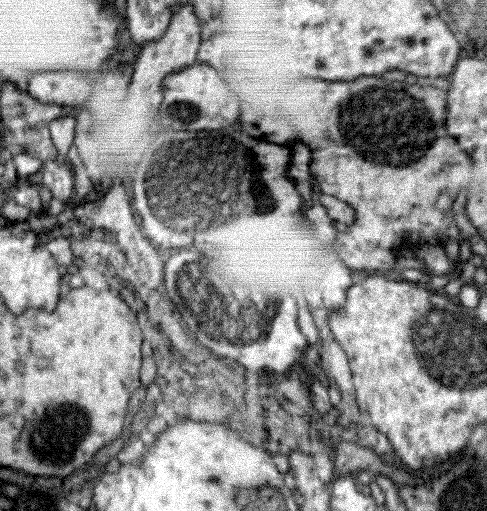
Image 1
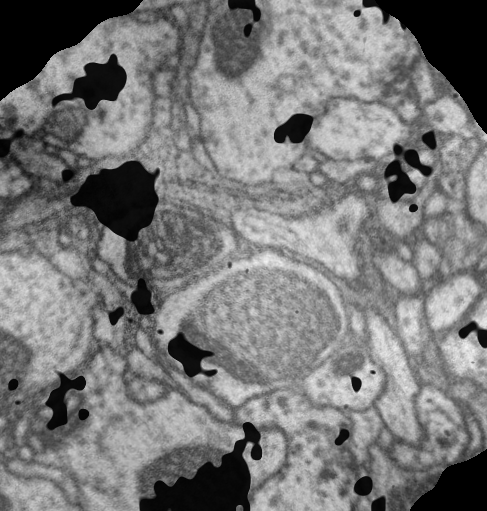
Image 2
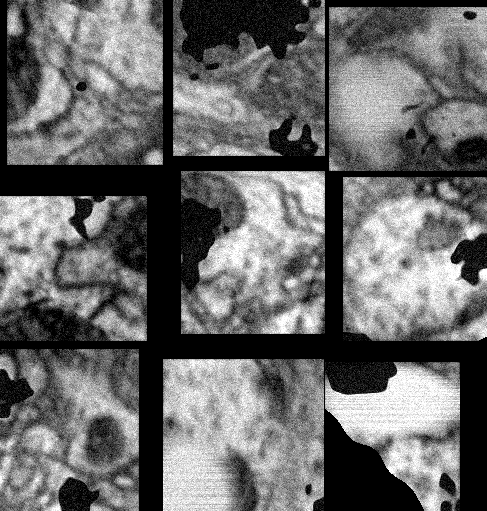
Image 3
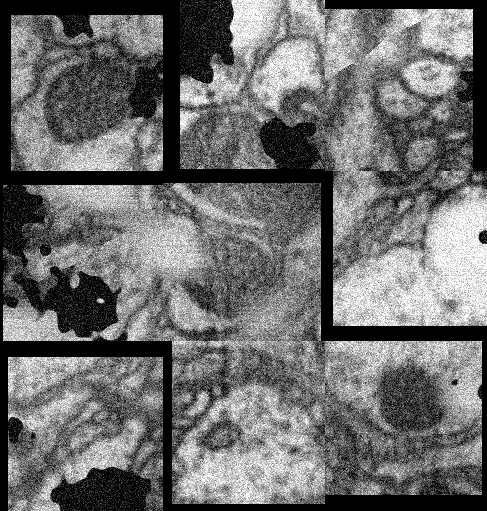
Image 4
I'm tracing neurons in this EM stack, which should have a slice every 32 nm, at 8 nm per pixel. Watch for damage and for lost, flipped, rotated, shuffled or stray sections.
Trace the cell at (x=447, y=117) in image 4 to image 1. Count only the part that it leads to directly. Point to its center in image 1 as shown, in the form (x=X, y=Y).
(x=62, y=133)

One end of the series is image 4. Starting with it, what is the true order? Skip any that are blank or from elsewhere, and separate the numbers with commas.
4, 3, 2, 1

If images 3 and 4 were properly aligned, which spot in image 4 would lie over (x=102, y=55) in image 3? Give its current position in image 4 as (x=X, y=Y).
(x=122, y=308)

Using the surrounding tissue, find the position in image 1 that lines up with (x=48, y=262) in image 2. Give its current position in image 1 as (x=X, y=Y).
(x=355, y=388)

